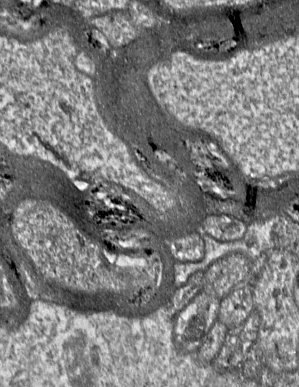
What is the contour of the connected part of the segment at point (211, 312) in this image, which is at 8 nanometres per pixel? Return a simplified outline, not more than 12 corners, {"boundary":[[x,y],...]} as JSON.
{"boundary":[[202,290],[177,314],[173,341],[197,353],[218,320],[220,301]]}

